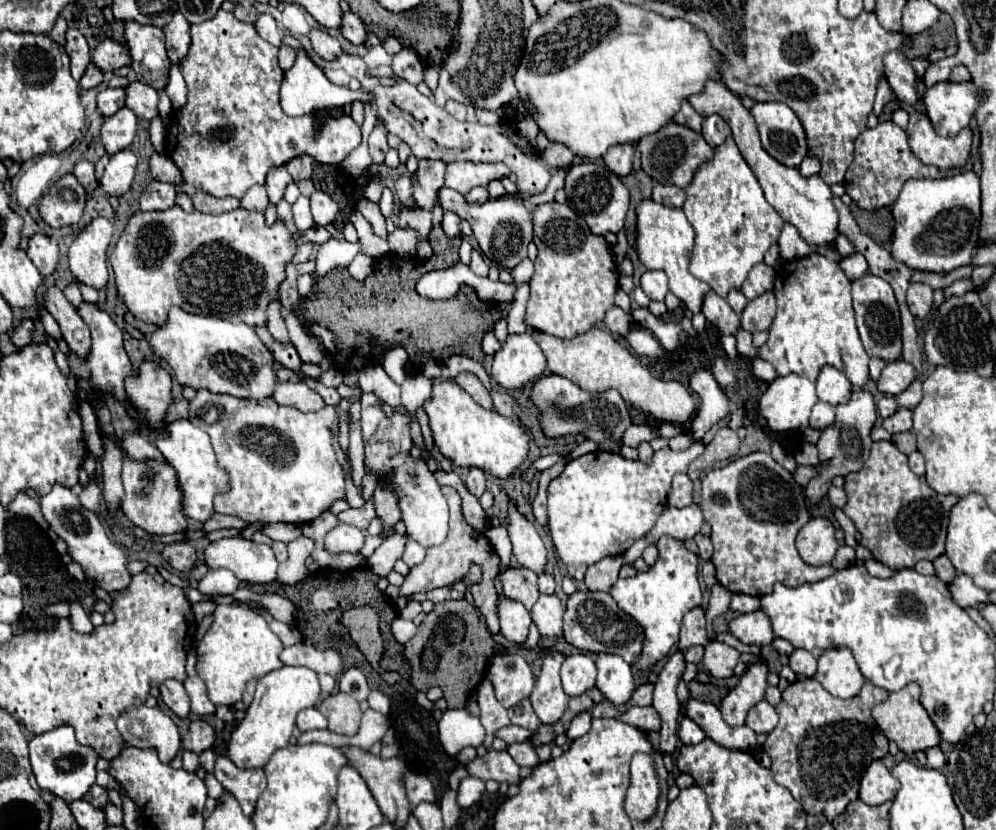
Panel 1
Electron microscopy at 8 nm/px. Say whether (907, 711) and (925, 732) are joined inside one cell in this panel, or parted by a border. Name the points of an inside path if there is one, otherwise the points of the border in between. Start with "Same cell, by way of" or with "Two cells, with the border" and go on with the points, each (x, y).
Same cell, by way of (915, 723)

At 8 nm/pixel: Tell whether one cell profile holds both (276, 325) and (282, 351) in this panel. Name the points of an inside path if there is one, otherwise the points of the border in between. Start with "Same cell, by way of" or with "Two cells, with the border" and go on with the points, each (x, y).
Two cells, with the border (268, 327), (269, 332), (277, 340), (280, 340), (281, 342), (289, 341)

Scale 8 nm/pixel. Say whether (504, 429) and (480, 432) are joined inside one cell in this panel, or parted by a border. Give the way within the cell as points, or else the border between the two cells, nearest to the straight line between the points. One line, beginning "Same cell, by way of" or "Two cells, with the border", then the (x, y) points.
Same cell, by way of (492, 431)

